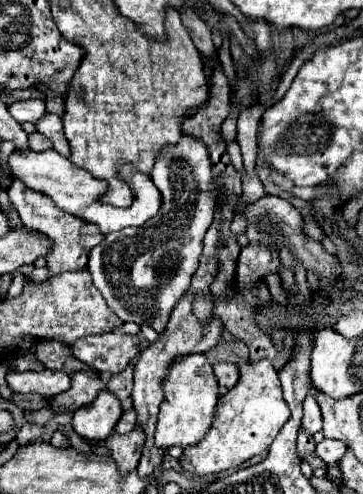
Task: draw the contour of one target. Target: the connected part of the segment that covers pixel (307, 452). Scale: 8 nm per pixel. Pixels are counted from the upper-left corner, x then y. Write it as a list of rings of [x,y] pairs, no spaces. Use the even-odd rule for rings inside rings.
[[[299,431],[299,437],[297,437],[297,451],[299,451],[299,457],[305,459],[311,467],[327,469],[327,465],[315,455],[315,441],[311,437],[307,437],[303,431]]]

